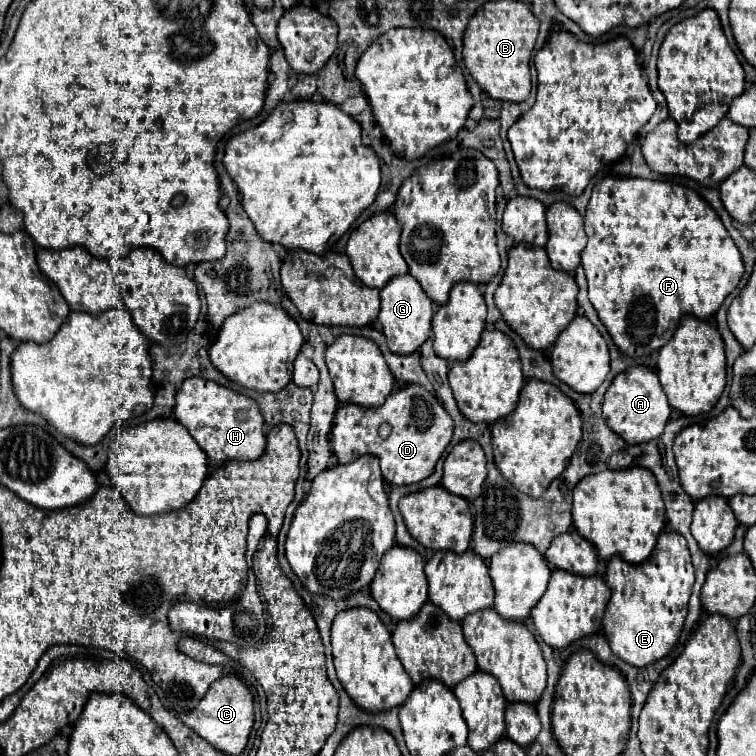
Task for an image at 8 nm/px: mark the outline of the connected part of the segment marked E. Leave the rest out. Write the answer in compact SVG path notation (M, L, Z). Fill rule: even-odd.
M664 530L654 552L642 564L628 564L614 556L608 562L606 584L612 598L604 614L604 634L612 652L636 668L646 668L670 654L680 638L694 584L694 568L684 536Z

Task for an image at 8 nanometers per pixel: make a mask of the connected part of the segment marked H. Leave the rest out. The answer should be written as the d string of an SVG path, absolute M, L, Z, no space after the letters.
M188 378L176 392L174 418L184 424L190 436L206 452L210 460L256 460L266 450L264 418L256 400L224 388L206 378Z

